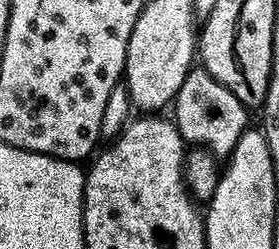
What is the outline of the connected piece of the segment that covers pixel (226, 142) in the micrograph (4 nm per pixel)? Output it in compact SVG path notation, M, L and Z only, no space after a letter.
M201 66L191 67L174 96L173 108L172 119L177 124L183 141L190 146L209 148L219 158L229 157L248 127L248 110L240 102L240 98L236 98L236 94L228 90L228 86L216 82L216 78L212 78L212 74L208 74Z

